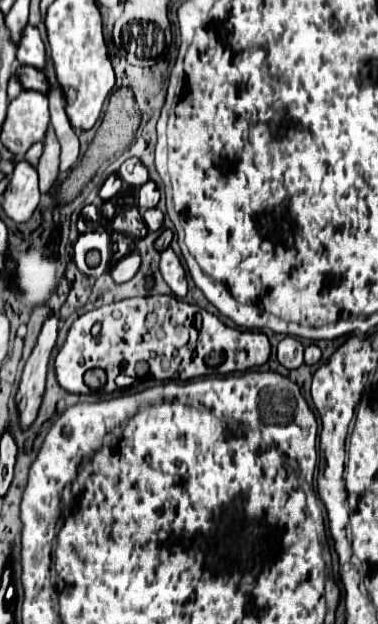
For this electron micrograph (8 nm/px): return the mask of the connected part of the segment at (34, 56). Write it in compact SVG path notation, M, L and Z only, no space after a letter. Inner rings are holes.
M27 26L23 32L23 38L19 42L19 52L17 52L17 60L23 66L35 66L37 70L43 70L43 66L47 66L47 52L45 52L45 44L41 40L41 34L35 26Z

